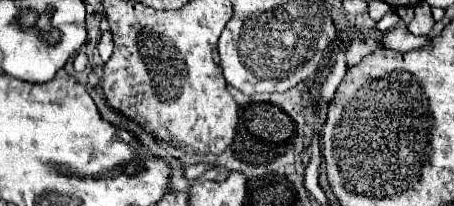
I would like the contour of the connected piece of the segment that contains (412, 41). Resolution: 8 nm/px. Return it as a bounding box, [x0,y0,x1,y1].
[381,25,431,51]

